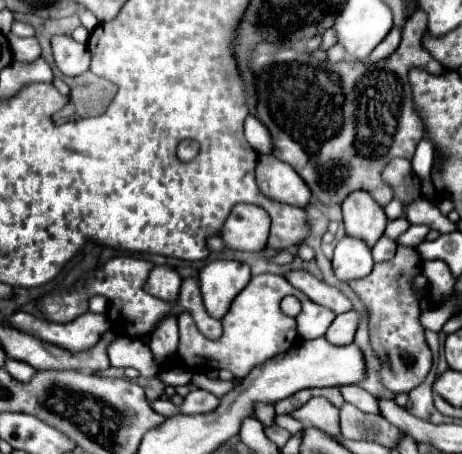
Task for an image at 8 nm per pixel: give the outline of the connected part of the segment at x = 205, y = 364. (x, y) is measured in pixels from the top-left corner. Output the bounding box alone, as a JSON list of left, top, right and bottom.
[177,273,305,377]

